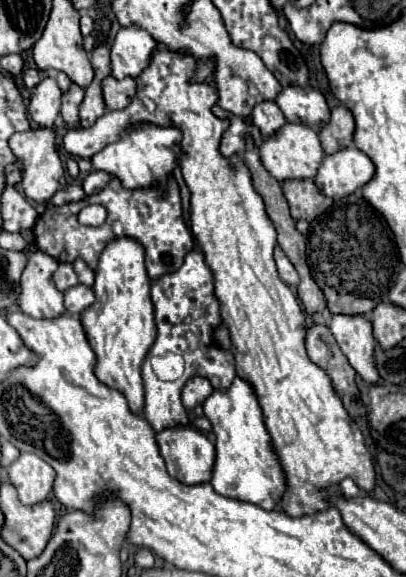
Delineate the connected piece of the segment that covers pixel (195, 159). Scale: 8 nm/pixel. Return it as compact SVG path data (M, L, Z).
M156 43L156 51L148 67L136 79L138 91L132 103L126 109L104 113L88 129L80 129L80 127L70 129L64 135L62 143L66 153L74 157L90 159L108 143L114 143L116 139L120 139L120 133L124 131L124 127L128 127L128 123L150 121L156 125L176 125L182 131L182 139L178 145L180 145L180 157L182 157L180 159L182 175L188 189L192 191L190 229L200 249L206 255L206 263L214 273L214 289L216 289L216 297L222 303L222 319L232 333L230 351L236 357L236 375L246 383L250 383L250 387L254 389L258 405L262 407L266 429L272 439L272 447L276 451L276 457L280 459L280 465L284 467L284 473L286 473L286 491L282 495L284 511L292 517L314 515L316 511L328 509L326 495L322 489L332 483L340 483L344 477L354 479L356 485L364 491L374 489L376 473L372 465L372 455L364 443L364 435L358 423L344 409L342 399L336 393L330 377L318 365L314 365L306 355L306 349L304 349L306 319L304 319L302 305L296 293L286 283L280 281L272 259L272 251L276 245L276 231L264 211L264 203L260 195L256 195L252 187L252 179L246 163L238 155L224 157L220 153L220 139L228 129L228 119L220 119L212 115L212 107L218 101L218 91L214 83L194 81L198 69L200 69L200 63L194 55L170 51L162 43Z

